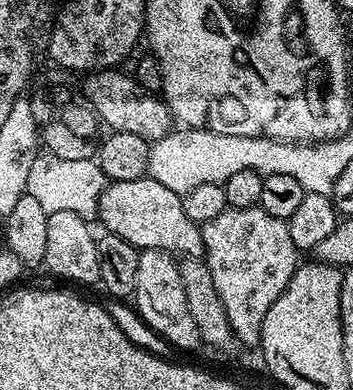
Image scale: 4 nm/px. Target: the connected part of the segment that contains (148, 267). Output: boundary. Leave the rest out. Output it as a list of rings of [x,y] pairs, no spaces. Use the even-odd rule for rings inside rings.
[[[145,248],[138,258],[138,275],[134,277],[134,301],[140,316],[176,348],[201,347],[198,325],[186,307],[186,290],[182,290],[182,274],[177,257],[157,248]]]

